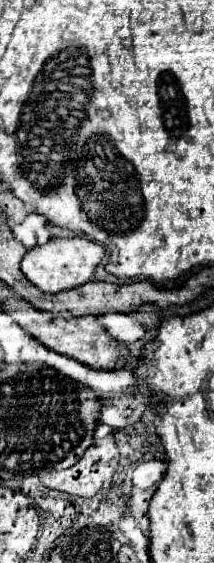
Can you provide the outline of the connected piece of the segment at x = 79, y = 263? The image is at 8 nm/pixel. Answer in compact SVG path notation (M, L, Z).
M83 237L49 239L49 243L33 247L31 251L27 251L27 255L23 257L21 269L23 269L25 277L37 289L41 289L45 293L61 293L61 291L75 289L79 285L89 283L93 279L97 265L101 263L103 255L105 255L105 249L91 239L83 239Z

